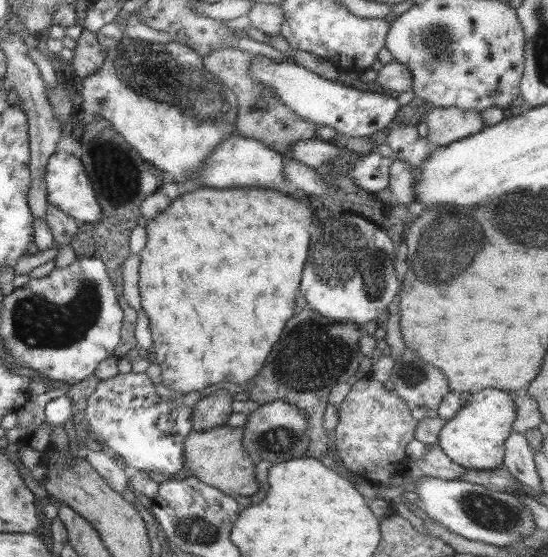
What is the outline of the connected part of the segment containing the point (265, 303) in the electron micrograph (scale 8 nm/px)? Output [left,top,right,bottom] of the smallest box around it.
[138,187,312,394]

